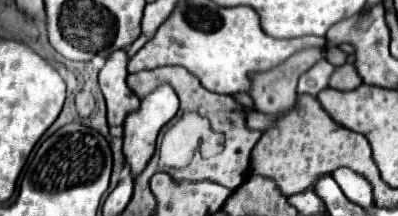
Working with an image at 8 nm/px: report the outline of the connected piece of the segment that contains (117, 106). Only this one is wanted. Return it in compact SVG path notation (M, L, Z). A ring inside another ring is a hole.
M114 51L100 71L100 89L108 107L108 125L122 125L124 119L138 111L140 99L126 85L128 55L126 51Z

